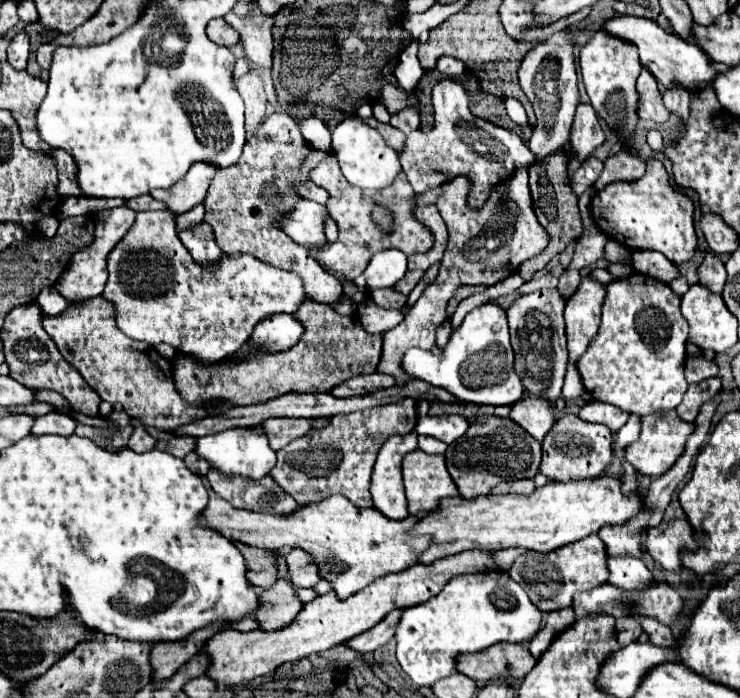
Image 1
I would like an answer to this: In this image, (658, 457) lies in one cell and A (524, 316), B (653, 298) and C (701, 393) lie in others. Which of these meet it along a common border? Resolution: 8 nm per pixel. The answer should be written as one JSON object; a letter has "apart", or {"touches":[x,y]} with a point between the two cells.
{"A":"apart","B":{"touches":[657,413]},"C":{"touches":[681,418]}}

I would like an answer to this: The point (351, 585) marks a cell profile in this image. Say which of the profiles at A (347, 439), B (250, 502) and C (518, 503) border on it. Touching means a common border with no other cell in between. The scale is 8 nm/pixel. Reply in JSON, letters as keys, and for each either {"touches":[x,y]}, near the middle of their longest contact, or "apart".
{"A":{"touches":[341,495]},"B":{"touches":[250,509]},"C":{"touches":[422,534]}}

